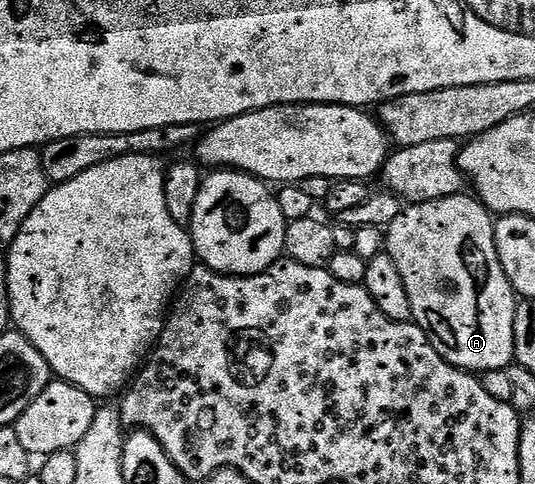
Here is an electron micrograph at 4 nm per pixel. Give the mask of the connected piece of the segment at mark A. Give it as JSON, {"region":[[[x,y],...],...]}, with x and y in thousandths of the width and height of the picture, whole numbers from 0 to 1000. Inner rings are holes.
{"region":[[[858,401],[822,409],[815,417],[793,417],[753,428],[751,440],[720,473],[720,521],[740,541],[740,558],[748,558],[748,574],[755,574],[755,599],[763,599],[763,624],[770,624],[770,661],[800,690],[807,715],[845,756],[862,760],[865,769],[899,773],[951,762],[963,750],[961,742],[961,667],[970,622],[964,618],[961,593],[942,566],[942,550],[935,550],[935,525],[927,525],[927,483],[923,481],[925,448],[901,415],[879,401]]]}

